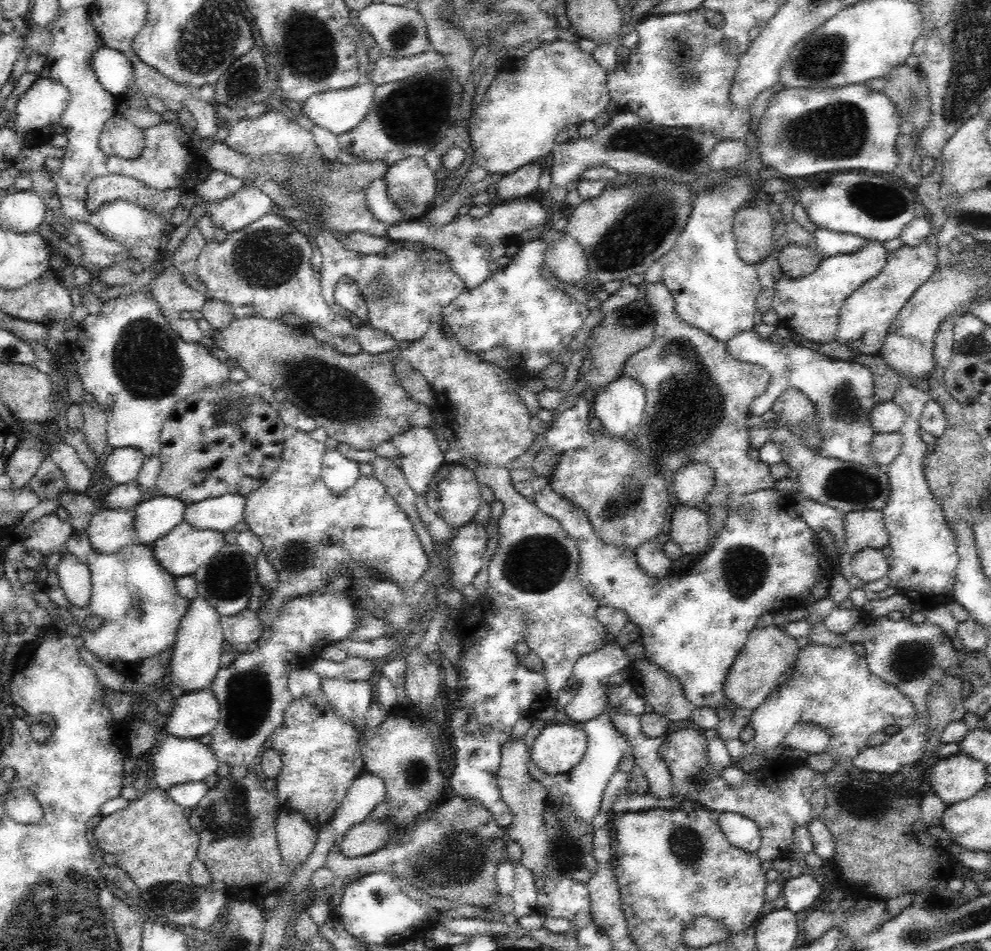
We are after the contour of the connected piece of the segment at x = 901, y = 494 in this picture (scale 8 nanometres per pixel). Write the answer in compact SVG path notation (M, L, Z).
M901 377L900 388L896 390L892 401L904 409L906 414L904 425L899 431L903 437L903 446L896 459L885 468L890 482L890 495L882 510L892 552L887 558L886 576L863 586L865 592L870 590L877 593L894 587L915 608L922 610L936 608L941 604L948 605L955 600L953 590L960 562L956 537L946 522L941 504L938 504L930 491L925 476L924 461L930 448L922 441L920 418L930 399L929 393L914 387L911 381Z

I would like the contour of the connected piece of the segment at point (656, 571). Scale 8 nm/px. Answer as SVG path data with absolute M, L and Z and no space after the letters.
M662 535L654 536L651 540L644 542L636 548L636 561L640 568L646 571L646 574L660 578L669 570L673 569L673 562L666 558L664 552L664 537Z

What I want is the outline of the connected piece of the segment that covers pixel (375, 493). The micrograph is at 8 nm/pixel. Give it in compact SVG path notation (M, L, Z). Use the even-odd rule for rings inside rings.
M297 431L294 436L289 440L285 441L284 450L282 452L282 461L278 465L278 470L274 472L269 480L266 480L265 484L262 484L261 488L254 490L252 494L248 494L245 500L245 511L244 511L244 520L250 526L250 530L260 539L262 542L262 552L264 552L264 557L268 559L268 562L272 564L276 574L278 575L278 588L272 590L269 599L262 604L262 606L257 610L257 615L261 618L263 622L263 628L268 628L270 626L270 620L272 620L272 610L276 610L278 606L282 606L284 602L300 596L300 594L310 594L310 592L322 592L322 590L332 590L333 592L343 592L347 594L353 601L354 604L357 604L361 608L361 613L359 618L366 618L373 613L373 608L366 605L365 598L368 596L366 592L366 582L368 580L391 580L398 584L398 586L404 590L408 586L412 586L414 582L417 582L418 578L424 574L425 570L430 566L430 559L426 557L424 553L424 548L420 543L420 539L416 534L413 524L409 521L409 518L406 516L405 512L402 512L402 509L396 504L396 501L386 493L386 488L380 481L375 477L364 477L362 476L352 488L348 488L346 492L342 494L333 494L321 480L321 469L322 461L325 456L325 452L328 449L330 444L324 444L322 442L316 442L312 438L310 433L303 431Z

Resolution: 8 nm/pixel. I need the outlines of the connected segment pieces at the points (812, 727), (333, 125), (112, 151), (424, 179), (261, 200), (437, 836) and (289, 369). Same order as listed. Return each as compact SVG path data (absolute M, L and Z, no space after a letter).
M798 722L790 728L784 738L786 746L797 751L805 750L810 755L825 752L828 744L828 733L814 723Z
M367 80L340 91L322 91L310 95L300 112L336 136L358 126L366 116L372 100L374 85Z
M116 112L104 123L98 144L109 157L132 160L144 150L145 131L132 119Z
M414 155L399 160L384 173L390 198L408 219L423 218L434 206L436 176L425 157Z
M242 185L238 192L211 203L208 216L215 227L233 233L246 228L274 208L272 199L266 193L253 185Z
M450 794L444 802L440 802L434 810L432 810L432 816L426 818L426 820L418 821L412 826L410 830L410 836L405 833L406 838L402 838L400 842L389 842L384 847L384 852L377 850L370 856L362 856L362 858L348 858L342 854L340 847L338 847L338 841L335 841L330 852L328 852L328 858L326 858L325 866L337 874L335 882L332 886L324 891L311 891L308 894L308 902L310 904L310 915L316 925L320 926L324 922L331 919L333 913L326 902L330 890L335 890L338 885L342 885L345 881L349 881L359 875L370 874L370 872L389 872L394 876L404 876L408 882L412 882L414 886L426 890L426 893L430 896L438 896L438 898L448 898L452 901L462 902L462 905L472 905L476 907L483 907L488 909L489 906L498 902L499 889L495 881L495 874L498 868L498 864L501 863L505 855L505 842L507 839L505 828L501 827L494 821L494 817L490 815L490 811L476 803L474 799L468 799L460 795L454 796Z
M254 315L242 318L236 317L224 328L213 330L211 336L213 337L214 346L228 352L228 356L236 360L236 365L243 368L247 372L248 377L256 380L259 384L270 384L273 390L276 390L276 388L278 388L278 390L283 388L284 392L286 392L285 400L295 403L300 409L304 410L304 413L312 416L317 427L326 429L330 444L347 444L350 449L354 451L375 451L380 444L391 441L394 436L410 431L410 428L429 426L435 421L430 407L426 404L420 404L418 401L412 400L406 394L404 387L400 384L396 373L394 372L394 363L392 363L392 359L389 358L387 353L373 355L368 352L360 351L357 354L349 355L343 353L341 348L337 348L331 342L318 342L318 340L316 340L314 336L310 336L310 334L298 334L298 336L296 336L296 334L294 334L294 328L288 328L286 324L282 323L281 319L270 320Z

